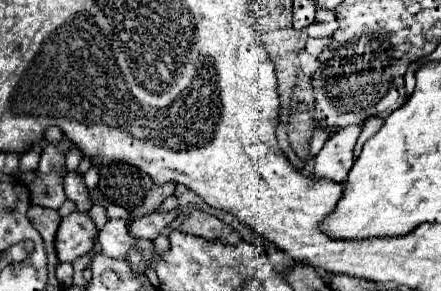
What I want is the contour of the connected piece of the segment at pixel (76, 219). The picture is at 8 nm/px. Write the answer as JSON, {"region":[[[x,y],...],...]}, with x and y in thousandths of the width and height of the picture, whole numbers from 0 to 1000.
{"region":[[[161,729],[138,756],[129,797],[129,880],[134,900],[166,900],[188,873],[206,873],[215,852],[220,784],[197,729]]]}

